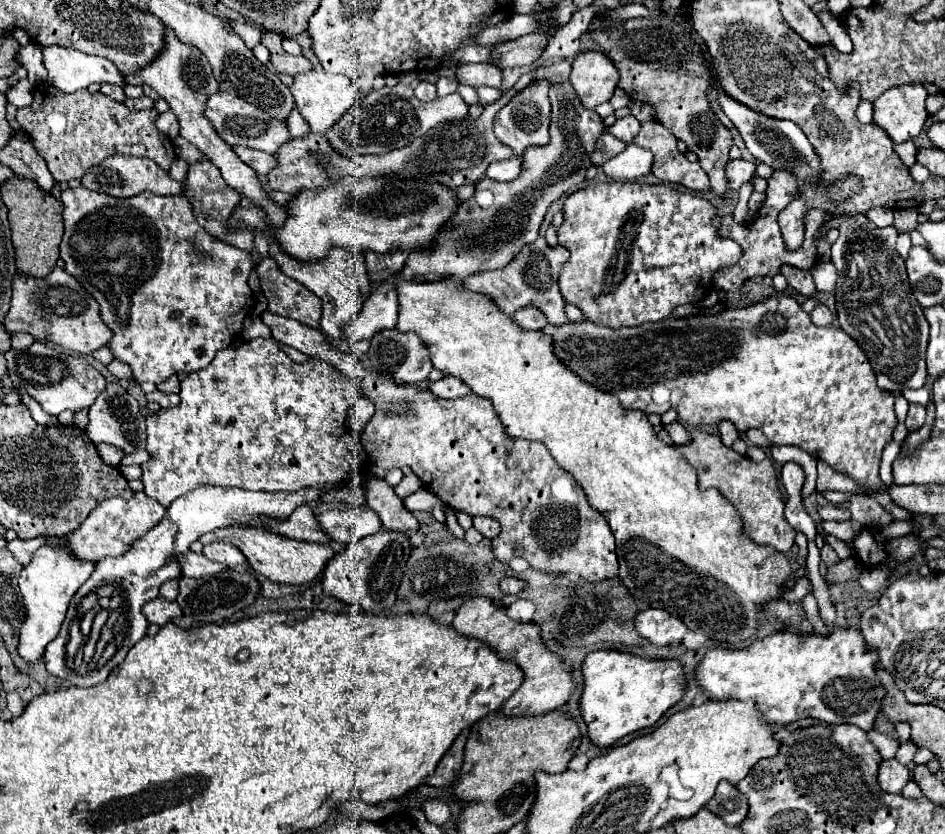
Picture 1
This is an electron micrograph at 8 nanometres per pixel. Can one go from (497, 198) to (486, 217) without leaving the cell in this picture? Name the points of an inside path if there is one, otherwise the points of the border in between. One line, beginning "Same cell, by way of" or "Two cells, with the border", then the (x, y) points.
Same cell, by way of (491, 211)

